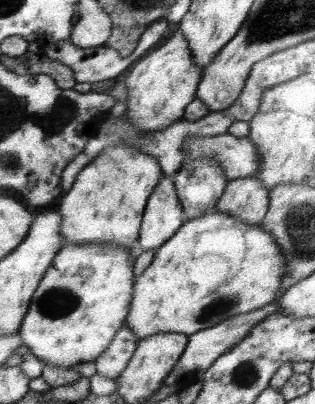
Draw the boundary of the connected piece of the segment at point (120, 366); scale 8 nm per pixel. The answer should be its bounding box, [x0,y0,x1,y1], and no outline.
[96,323,139,379]

